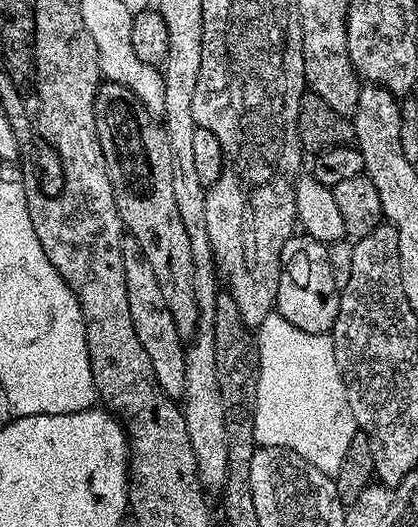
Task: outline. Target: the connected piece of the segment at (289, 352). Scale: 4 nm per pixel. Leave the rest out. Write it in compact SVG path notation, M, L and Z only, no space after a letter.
M274 311L259 326L259 348L263 368L257 388L254 442L287 447L303 455L307 463L315 463L319 471L336 475L355 439L355 424L330 334L299 331Z

